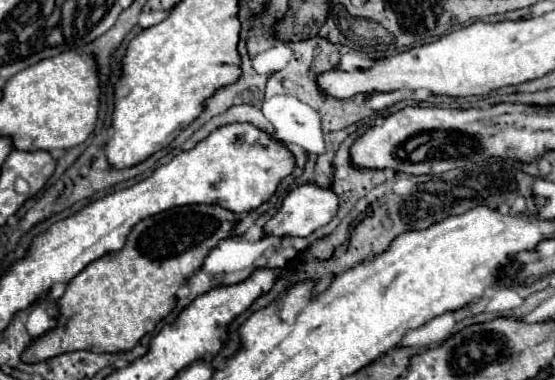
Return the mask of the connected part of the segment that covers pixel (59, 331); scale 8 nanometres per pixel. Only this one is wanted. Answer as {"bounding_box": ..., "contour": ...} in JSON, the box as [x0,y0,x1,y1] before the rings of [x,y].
{"bounding_box":[21,205,235,363],"contour":[[[183,205],[179,209],[169,209],[167,213],[157,213],[155,217],[139,221],[139,225],[135,225],[135,229],[129,233],[127,243],[119,253],[107,253],[99,257],[99,261],[87,265],[87,269],[79,273],[79,277],[73,277],[69,281],[67,291],[59,299],[57,327],[47,331],[35,343],[31,343],[31,347],[23,351],[21,359],[25,363],[39,363],[61,353],[71,353],[79,349],[95,353],[117,353],[133,349],[145,333],[151,333],[153,327],[173,311],[177,301],[177,289],[195,271],[201,269],[207,253],[211,253],[211,249],[223,237],[231,235],[235,227],[235,217],[235,213],[219,205]]]}

